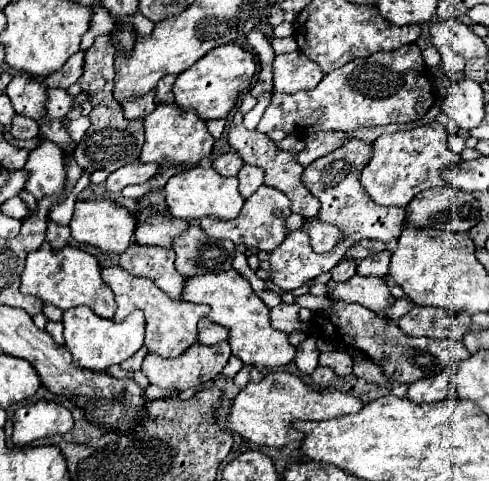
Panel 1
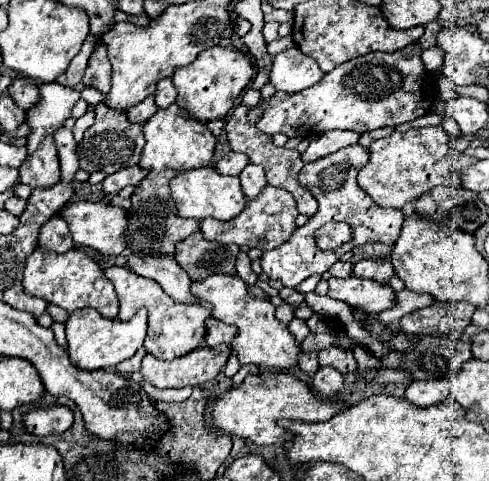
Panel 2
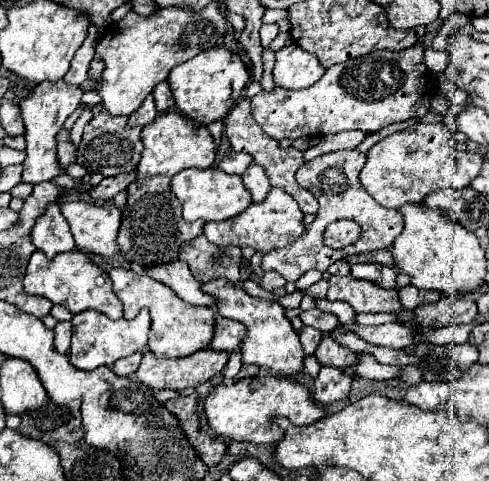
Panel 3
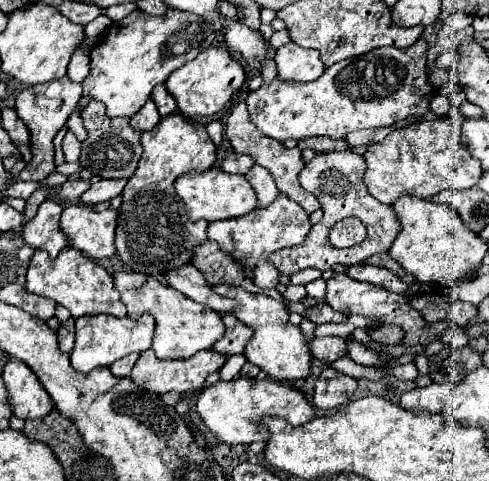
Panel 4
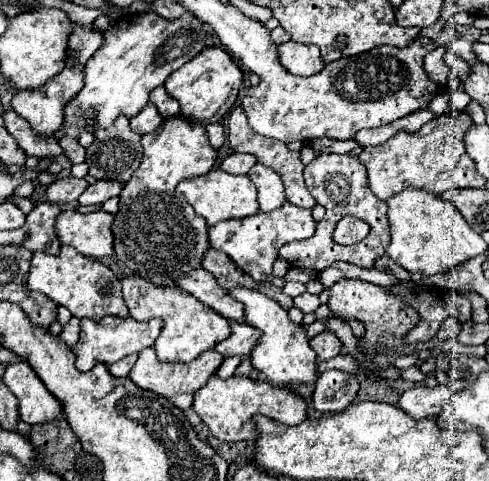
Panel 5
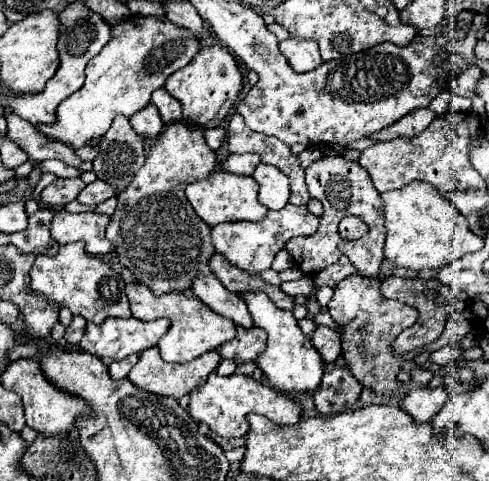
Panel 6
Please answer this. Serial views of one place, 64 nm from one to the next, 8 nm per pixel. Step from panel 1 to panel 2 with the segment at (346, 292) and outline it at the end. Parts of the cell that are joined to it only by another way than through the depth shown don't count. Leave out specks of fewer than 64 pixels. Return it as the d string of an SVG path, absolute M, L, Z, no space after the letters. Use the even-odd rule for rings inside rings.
M348 276L348 278L330 278L328 284L330 298L342 300L368 314L378 314L396 304L396 294L392 292L392 288L376 280Z

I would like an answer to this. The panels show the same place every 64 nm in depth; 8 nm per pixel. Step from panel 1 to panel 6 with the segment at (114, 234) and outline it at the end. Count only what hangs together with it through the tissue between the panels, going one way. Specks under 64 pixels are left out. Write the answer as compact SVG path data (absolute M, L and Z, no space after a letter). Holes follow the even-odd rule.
M58 210L52 220L52 238L58 244L82 242L86 254L102 256L112 252L112 242L104 234L108 222L110 216L98 212L70 214L66 210Z

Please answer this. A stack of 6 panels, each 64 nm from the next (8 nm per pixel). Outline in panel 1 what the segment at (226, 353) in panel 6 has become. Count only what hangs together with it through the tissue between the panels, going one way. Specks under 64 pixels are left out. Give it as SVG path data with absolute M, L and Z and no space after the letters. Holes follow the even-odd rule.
M206 318L200 320L200 324L198 324L198 342L212 346L212 344L218 344L218 342L222 342L226 338L228 338L228 332L226 332L224 326L214 324L214 322L206 320Z

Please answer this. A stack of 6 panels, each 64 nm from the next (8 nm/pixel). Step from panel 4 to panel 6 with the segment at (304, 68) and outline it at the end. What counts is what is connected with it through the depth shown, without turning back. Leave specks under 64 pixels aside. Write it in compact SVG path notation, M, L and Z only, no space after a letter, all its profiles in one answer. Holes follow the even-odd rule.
M288 38L280 42L280 52L296 72L310 72L322 64L318 44L304 38Z

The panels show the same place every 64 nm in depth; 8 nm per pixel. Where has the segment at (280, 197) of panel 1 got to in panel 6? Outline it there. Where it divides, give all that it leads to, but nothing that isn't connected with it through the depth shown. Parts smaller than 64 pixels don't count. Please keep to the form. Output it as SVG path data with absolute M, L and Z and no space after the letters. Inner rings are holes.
M286 204L282 210L268 212L268 216L256 224L248 222L236 222L236 224L218 224L210 230L212 244L218 254L222 254L228 262L234 266L250 272L260 274L262 270L268 270L274 256L284 248L284 244L290 238L296 236L312 236L318 230L318 216L308 212L306 206L292 206Z

